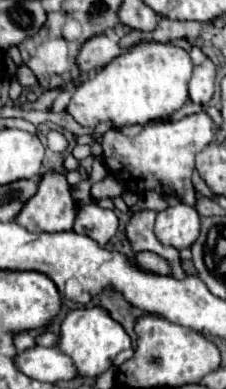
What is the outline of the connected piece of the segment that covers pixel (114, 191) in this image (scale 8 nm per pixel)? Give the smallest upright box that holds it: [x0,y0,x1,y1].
[91,174,123,200]

